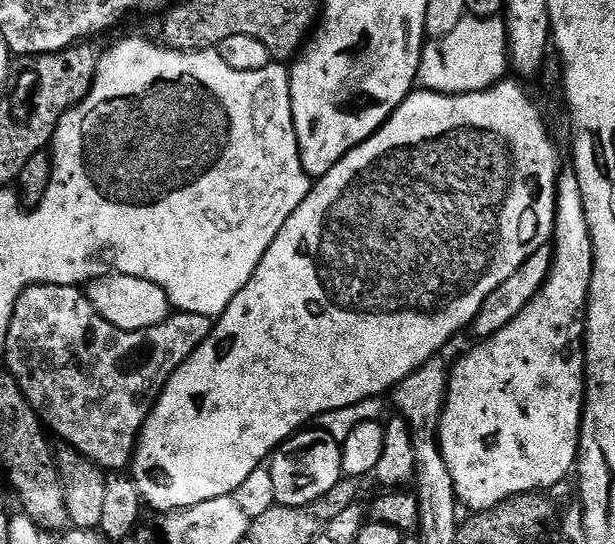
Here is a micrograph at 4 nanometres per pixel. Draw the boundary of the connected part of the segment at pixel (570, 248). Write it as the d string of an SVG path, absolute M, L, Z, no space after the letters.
M566 168L558 176L558 204L554 221L554 263L550 269L548 280L540 288L537 296L500 332L492 337L479 341L458 363L453 363L450 371L450 386L446 390L446 407L442 413L442 427L439 430L439 441L442 443L442 455L448 464L448 472L452 472L454 495L458 497L467 511L487 510L517 494L533 494L549 491L549 486L558 486L566 477L571 477L578 460L578 451L582 441L582 409L586 406L586 302L590 298L590 281L594 271L594 245L592 232L588 228L588 216L584 210L585 196L580 192L578 173L573 168Z

